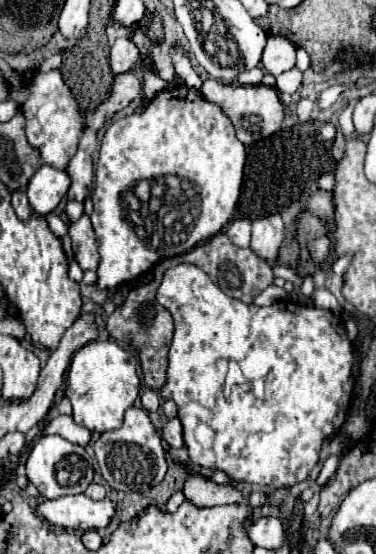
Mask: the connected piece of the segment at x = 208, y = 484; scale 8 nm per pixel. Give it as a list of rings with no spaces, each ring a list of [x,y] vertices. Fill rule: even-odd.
[[[192,473],[190,479],[184,483],[184,497],[196,507],[220,507],[228,503],[250,503],[256,507],[268,503],[264,493],[252,493],[250,497],[244,497],[240,491],[232,487],[216,485],[210,479],[196,473]]]

